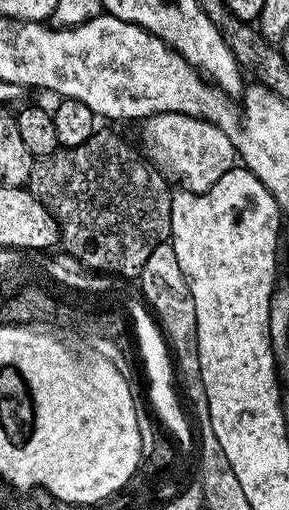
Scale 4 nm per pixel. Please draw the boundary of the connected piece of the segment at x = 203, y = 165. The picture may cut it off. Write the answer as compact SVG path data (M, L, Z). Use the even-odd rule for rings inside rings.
M159 112L142 121L146 155L168 177L176 176L188 192L209 190L230 168L236 167L237 153L233 142L215 124L189 114Z

